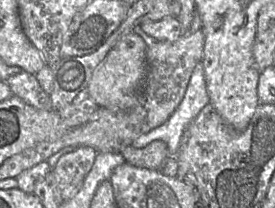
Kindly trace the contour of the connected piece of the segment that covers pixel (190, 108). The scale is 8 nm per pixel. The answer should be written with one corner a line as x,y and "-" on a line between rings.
199,62
192,72
184,98
169,119
161,126
139,136
131,145
141,149
152,141
162,140
167,144
169,157
176,157
184,131
209,102
204,67

